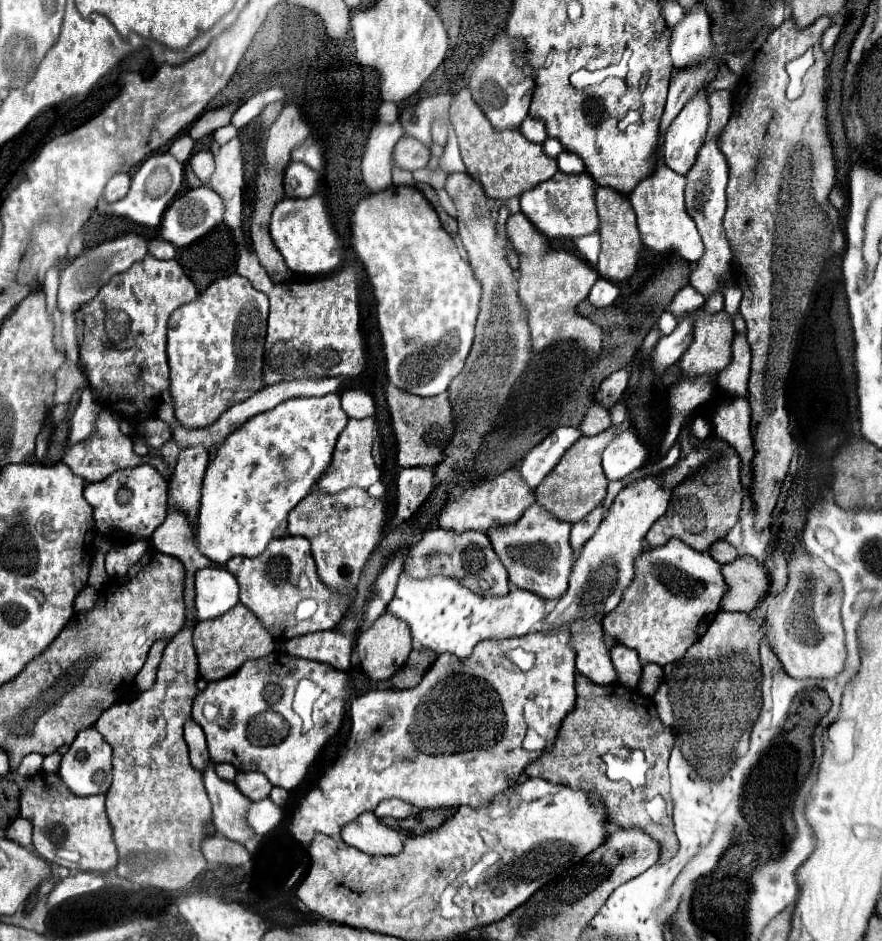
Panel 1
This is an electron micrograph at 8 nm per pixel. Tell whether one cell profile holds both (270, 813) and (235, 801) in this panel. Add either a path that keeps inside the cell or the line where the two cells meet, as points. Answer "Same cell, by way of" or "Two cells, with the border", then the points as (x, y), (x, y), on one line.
Two cells, with the border (252, 801), (250, 802), (250, 804), (248, 804), (246, 822), (248, 825), (248, 830), (252, 831), (252, 834), (255, 836), (255, 839)

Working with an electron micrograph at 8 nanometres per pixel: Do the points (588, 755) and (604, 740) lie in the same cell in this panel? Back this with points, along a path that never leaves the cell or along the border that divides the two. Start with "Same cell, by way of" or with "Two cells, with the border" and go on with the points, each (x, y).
Same cell, by way of (592, 742)

